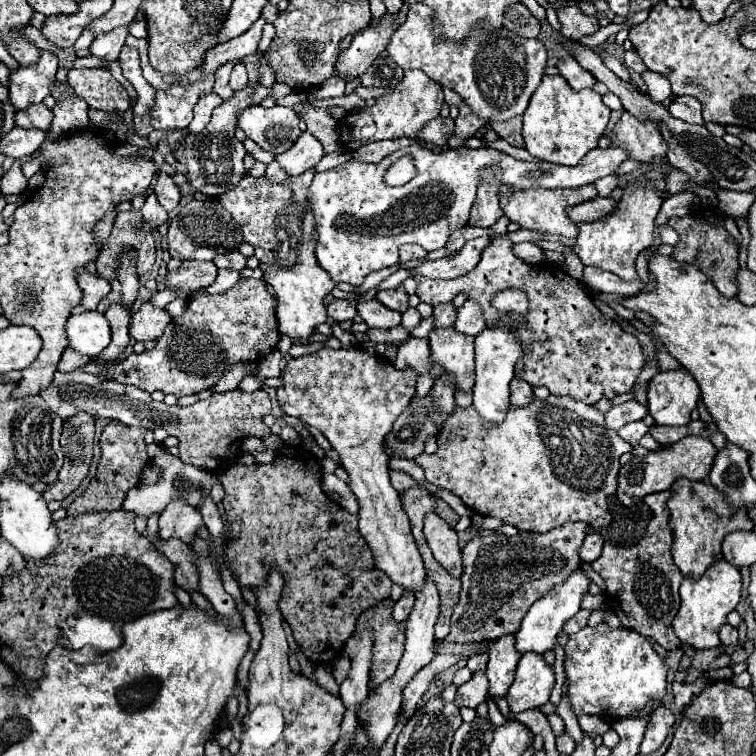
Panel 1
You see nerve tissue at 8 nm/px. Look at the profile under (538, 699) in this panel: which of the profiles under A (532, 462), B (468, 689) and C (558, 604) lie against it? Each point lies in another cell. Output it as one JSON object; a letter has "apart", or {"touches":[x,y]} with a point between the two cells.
{"A":"apart","B":"apart","C":{"touches":[532,651]}}

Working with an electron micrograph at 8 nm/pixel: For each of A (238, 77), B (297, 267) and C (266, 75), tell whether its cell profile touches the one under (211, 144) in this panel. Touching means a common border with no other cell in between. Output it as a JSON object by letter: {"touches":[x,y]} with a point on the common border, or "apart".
{"A":{"touches":[247,77]},"B":{"touches":[233,187]},"C":{"touches":[258,69]}}

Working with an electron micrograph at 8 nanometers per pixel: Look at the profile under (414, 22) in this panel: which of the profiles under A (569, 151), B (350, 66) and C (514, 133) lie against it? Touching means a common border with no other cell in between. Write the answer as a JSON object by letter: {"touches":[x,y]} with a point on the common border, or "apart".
{"A":{"touches":[531,95]},"B":{"touches":[390,37]},"C":{"touches":[504,120]}}

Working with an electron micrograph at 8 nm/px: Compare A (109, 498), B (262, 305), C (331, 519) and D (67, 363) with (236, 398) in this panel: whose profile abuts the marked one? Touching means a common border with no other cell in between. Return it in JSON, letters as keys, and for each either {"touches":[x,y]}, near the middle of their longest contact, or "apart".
{"A":{"touches":[129,425]},"B":{"touches":[131,385]},"C":{"touches":[225,468]},"D":{"touches":[68,372]}}

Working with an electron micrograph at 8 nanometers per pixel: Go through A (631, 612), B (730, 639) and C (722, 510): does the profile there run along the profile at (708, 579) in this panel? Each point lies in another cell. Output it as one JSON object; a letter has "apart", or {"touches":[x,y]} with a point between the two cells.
{"A":{"touches":[677,612]},"B":{"touches":[719,632]},"C":{"touches":[703,572]}}

